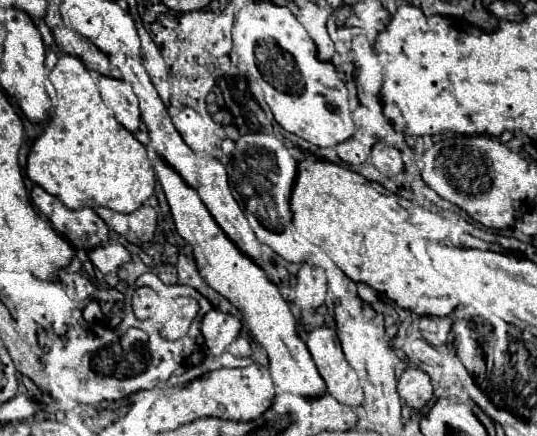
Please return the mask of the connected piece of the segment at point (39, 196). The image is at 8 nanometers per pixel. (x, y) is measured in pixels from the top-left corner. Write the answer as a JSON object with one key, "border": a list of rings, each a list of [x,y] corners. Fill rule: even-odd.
{"border":[[[35,185],[31,191],[35,205],[45,213],[55,231],[63,235],[77,249],[89,251],[107,241],[107,225],[95,213],[93,207],[69,209],[57,197],[47,193],[41,185]]]}

